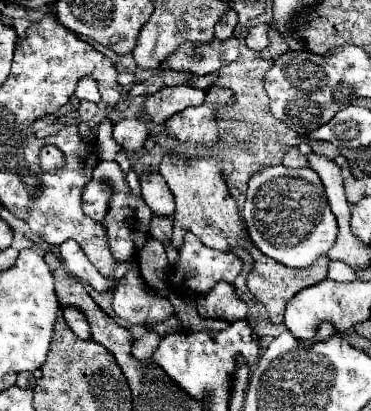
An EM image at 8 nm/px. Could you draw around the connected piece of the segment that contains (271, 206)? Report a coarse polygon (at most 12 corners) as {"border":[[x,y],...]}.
{"border":[[310,168],[248,182],[244,224],[258,250],[312,266],[336,218]]}

